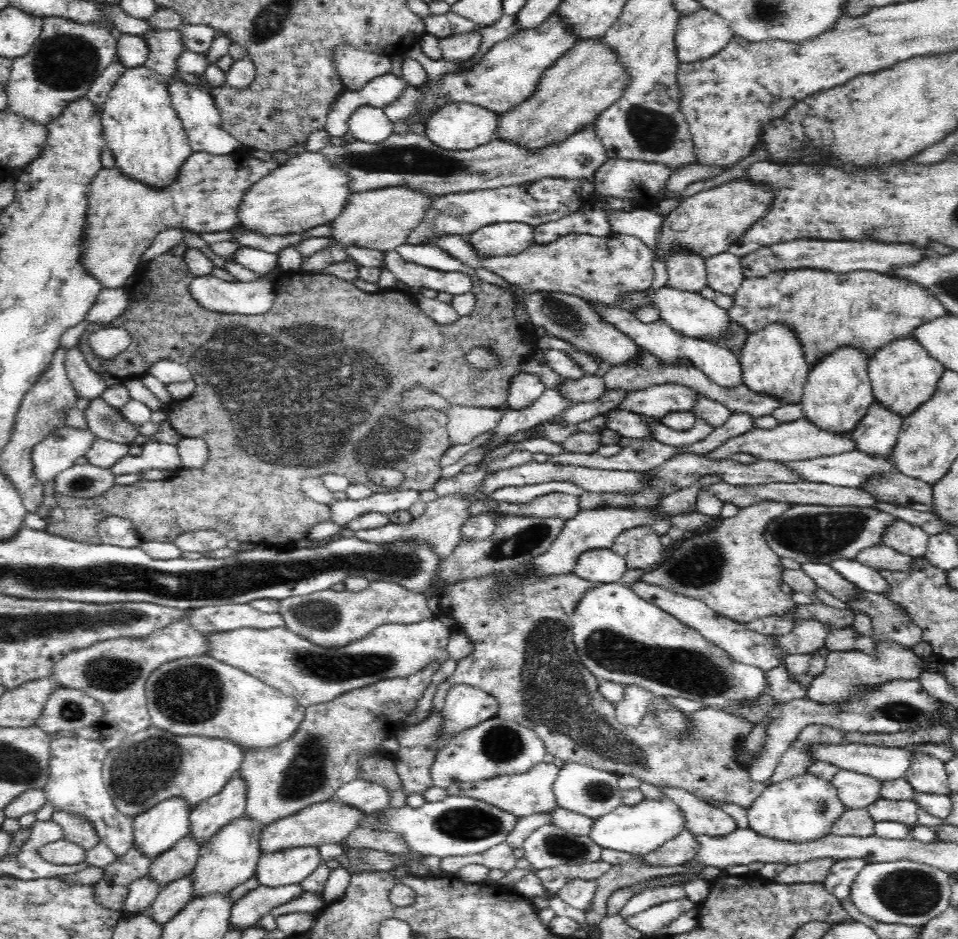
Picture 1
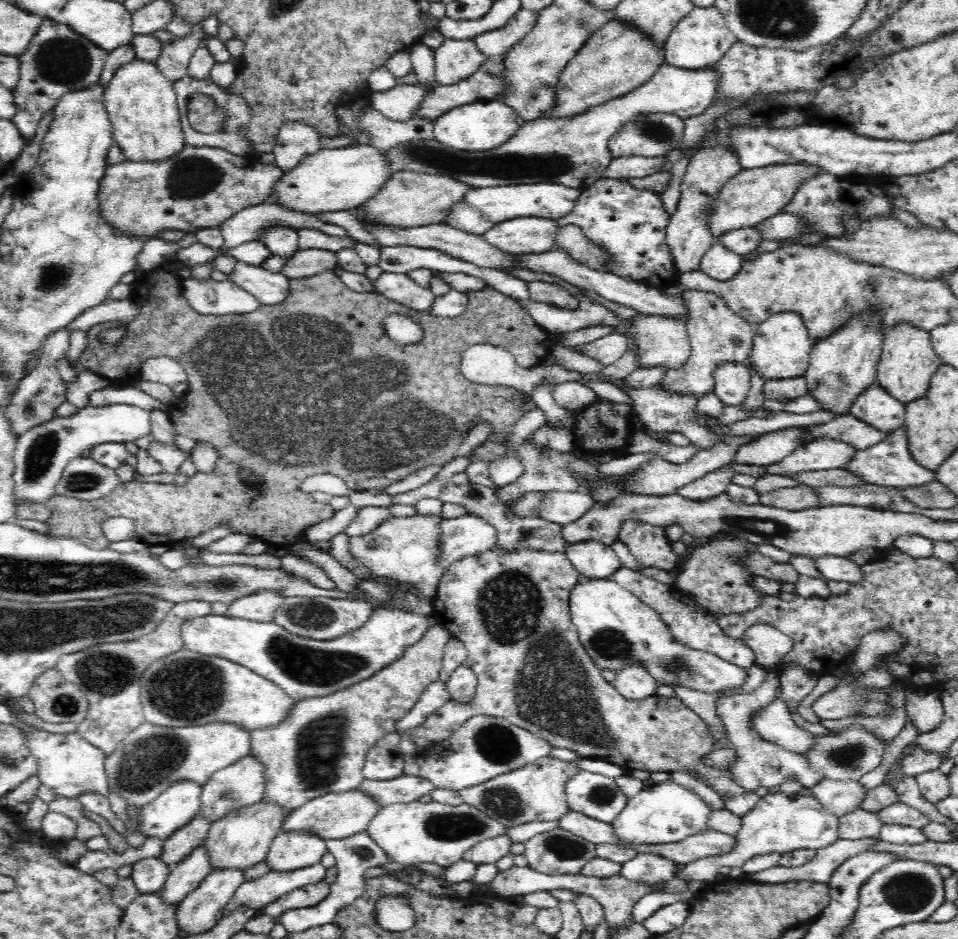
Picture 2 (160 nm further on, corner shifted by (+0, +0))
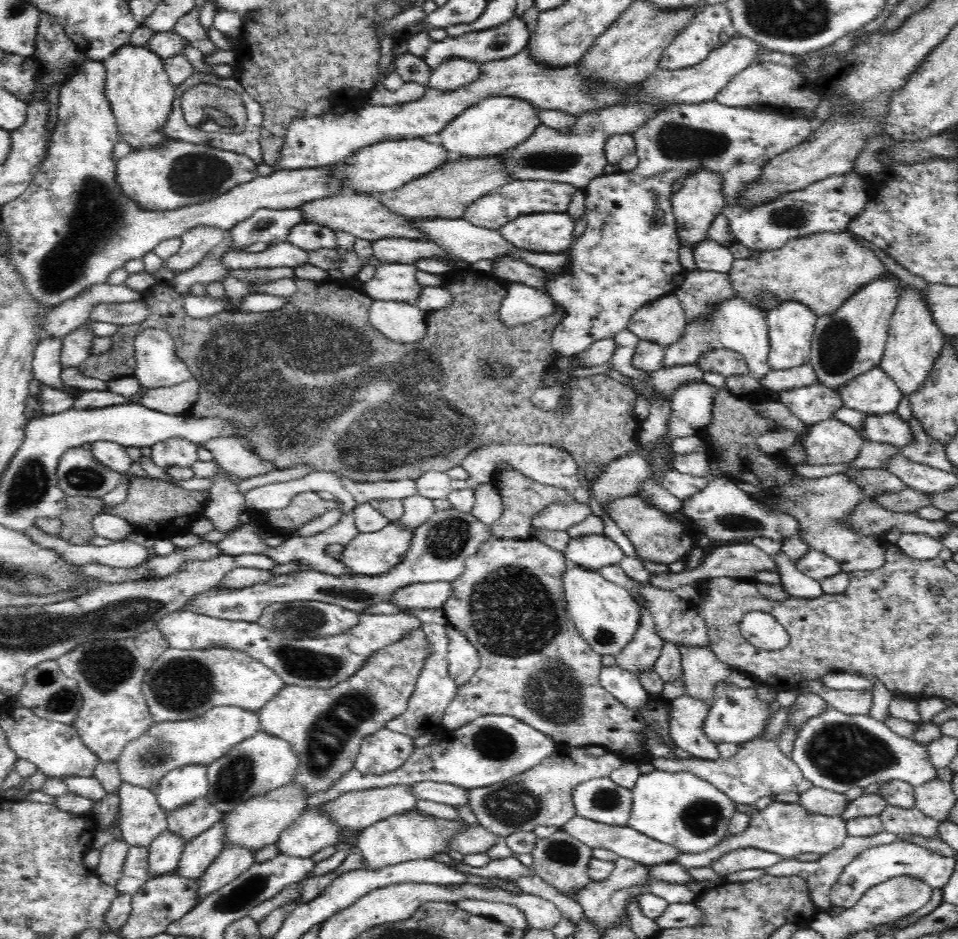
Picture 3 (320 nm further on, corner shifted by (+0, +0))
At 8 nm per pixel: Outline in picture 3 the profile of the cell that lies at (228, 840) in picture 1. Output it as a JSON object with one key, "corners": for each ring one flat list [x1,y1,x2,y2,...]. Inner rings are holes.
{"corners":[[290,782,282,788,249,799,234,808,234,811,223,814,224,821,226,821,224,844,240,845,256,852,267,844,278,842,282,831,307,810,308,798,305,788,300,784]]}

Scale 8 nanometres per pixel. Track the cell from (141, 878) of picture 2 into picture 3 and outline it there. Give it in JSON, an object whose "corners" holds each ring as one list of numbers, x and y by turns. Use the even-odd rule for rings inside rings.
{"corners":[[166,829,149,844,149,872,151,878,164,876,178,869,184,850,184,839,178,834]]}

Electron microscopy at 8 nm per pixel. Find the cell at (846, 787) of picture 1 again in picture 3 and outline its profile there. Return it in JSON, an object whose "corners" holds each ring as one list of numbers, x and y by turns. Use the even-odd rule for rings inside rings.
{"corners":[[813,787,800,795,800,805,808,813,824,814,826,816,841,816,846,806,850,804,844,793,828,791,826,789]]}

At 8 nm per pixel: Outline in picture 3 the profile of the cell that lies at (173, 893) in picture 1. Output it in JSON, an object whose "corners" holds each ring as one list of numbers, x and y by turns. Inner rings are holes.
{"corners":[[224,816,208,830,201,832,185,844,178,864,178,873,183,878,202,878,210,864,216,860,225,847,224,832,226,821]]}

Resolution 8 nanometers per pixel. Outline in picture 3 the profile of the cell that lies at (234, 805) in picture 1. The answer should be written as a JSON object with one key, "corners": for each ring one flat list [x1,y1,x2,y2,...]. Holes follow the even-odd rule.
{"corners":[[260,729,248,740,232,747,226,756,222,756,220,760,214,760,208,766,207,798,215,808,223,813,228,813,253,797,289,784,290,780,294,780,296,777,298,768,299,759,293,747,286,740,280,740]]}

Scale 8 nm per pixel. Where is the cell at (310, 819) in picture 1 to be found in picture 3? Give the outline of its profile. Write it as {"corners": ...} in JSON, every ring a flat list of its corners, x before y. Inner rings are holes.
{"corners":[[396,784,394,786,384,786,384,788,348,792,341,795,337,800,326,802,320,806,322,813,326,813,332,821,336,821,340,825,340,830,346,829,346,831,349,831,358,829,362,831,375,822,378,822,378,820,384,820,394,813,410,811,416,808,416,804,417,799,411,792,411,786]]}

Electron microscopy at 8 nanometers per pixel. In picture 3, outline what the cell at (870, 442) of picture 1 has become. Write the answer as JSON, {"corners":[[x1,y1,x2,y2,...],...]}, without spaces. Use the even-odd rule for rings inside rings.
{"corners":[[880,366,864,371,862,376,850,380,837,392,848,408,867,415,894,412,903,396,894,380]]}

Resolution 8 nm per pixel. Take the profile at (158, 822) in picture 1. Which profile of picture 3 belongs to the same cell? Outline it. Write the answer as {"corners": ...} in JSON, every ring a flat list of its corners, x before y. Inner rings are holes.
{"corners":[[188,764,168,772,159,780,160,791,156,796,166,816,170,811,178,810,186,804,192,804,198,798,207,796,207,771,208,766]]}

